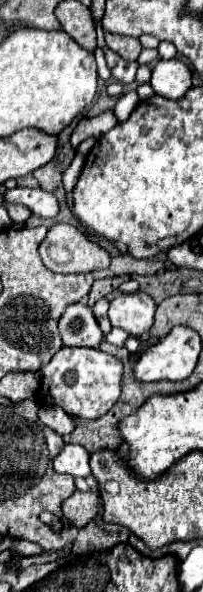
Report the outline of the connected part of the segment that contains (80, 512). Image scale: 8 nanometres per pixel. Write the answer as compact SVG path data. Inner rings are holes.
M74 492L62 502L62 512L68 518L70 526L84 528L100 512L98 492Z

